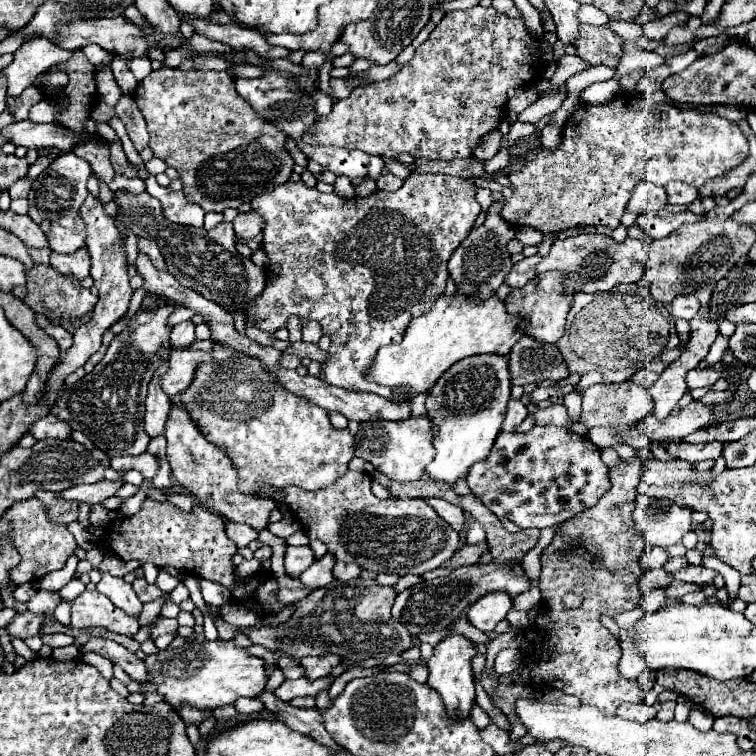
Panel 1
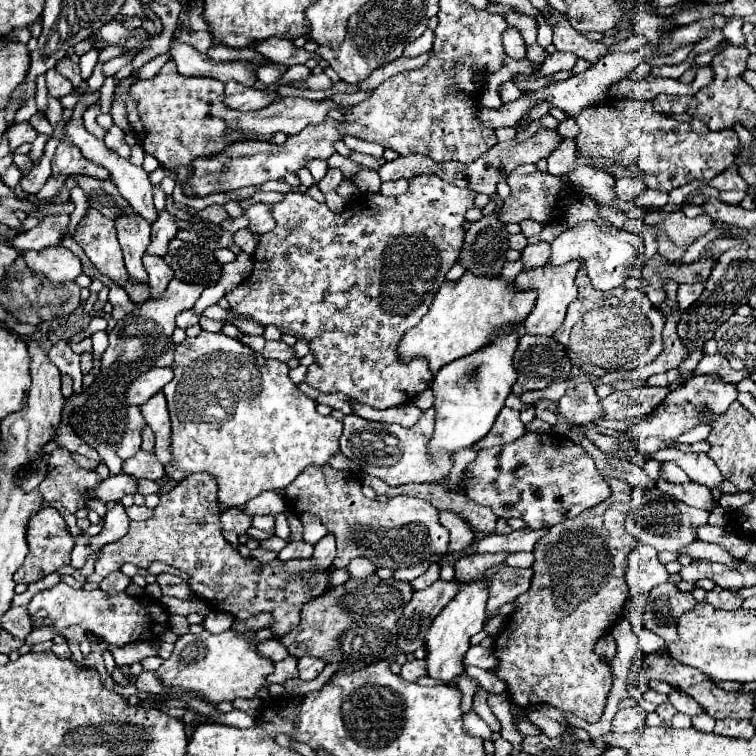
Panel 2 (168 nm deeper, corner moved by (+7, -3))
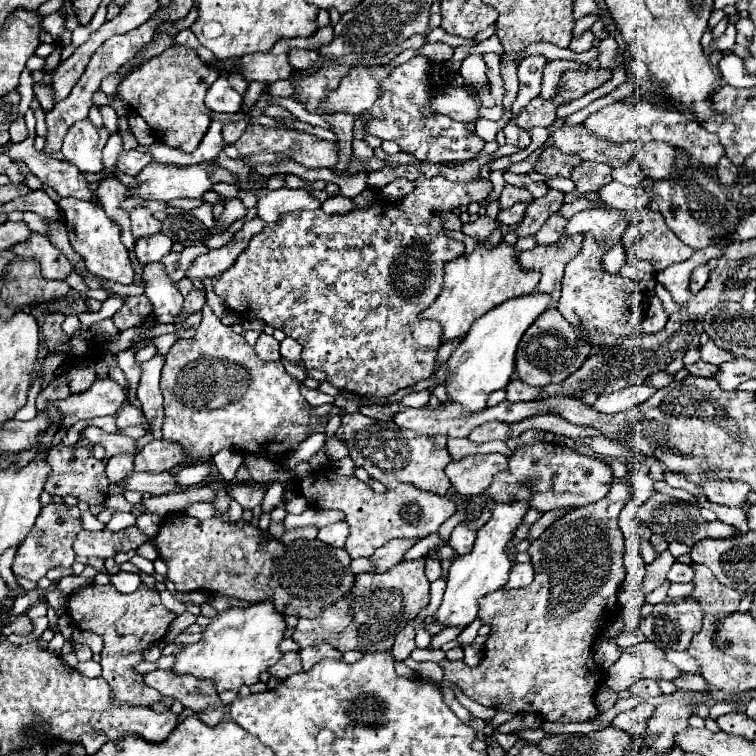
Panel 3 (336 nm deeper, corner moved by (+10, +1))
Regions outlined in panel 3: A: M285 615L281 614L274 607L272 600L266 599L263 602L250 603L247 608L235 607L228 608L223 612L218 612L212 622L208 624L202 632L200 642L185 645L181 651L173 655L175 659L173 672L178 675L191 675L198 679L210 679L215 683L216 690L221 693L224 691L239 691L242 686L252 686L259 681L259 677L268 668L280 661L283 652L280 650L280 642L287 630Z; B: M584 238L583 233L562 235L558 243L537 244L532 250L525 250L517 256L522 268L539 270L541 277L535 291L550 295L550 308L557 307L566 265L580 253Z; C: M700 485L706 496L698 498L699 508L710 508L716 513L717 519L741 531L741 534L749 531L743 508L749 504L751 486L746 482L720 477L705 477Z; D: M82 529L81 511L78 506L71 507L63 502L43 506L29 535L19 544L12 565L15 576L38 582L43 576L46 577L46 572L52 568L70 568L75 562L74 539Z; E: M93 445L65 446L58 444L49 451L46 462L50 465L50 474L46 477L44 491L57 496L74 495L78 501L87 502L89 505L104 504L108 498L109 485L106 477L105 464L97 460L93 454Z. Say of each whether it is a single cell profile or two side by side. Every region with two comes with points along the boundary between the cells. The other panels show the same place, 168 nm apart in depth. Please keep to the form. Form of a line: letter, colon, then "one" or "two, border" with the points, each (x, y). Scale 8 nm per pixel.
A: one
B: one
C: two, border (705, 496), (715, 504), (742, 509)
D: one
E: one

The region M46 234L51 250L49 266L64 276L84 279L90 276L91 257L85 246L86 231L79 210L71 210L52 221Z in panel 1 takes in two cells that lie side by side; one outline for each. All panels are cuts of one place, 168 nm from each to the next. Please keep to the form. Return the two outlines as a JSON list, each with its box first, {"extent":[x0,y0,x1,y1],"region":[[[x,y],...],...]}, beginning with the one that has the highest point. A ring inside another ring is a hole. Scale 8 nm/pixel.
[{"extent":[46,210,86,254],"region":[[[71,210],[52,221],[46,234],[51,252],[70,254],[85,247],[86,231],[79,210]]]},{"extent":[49,246,91,281],"region":[[[86,246],[70,254],[51,252],[49,266],[64,276],[80,281],[90,276],[91,257]]]}]

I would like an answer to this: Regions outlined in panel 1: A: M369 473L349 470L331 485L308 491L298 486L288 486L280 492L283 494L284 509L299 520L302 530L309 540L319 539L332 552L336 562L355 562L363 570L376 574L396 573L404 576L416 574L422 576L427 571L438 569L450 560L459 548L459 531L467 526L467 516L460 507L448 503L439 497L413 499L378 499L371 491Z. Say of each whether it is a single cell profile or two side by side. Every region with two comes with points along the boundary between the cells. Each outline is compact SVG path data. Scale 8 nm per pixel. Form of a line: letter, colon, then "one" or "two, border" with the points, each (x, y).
A: two, border (426, 499), (435, 512), (457, 532)

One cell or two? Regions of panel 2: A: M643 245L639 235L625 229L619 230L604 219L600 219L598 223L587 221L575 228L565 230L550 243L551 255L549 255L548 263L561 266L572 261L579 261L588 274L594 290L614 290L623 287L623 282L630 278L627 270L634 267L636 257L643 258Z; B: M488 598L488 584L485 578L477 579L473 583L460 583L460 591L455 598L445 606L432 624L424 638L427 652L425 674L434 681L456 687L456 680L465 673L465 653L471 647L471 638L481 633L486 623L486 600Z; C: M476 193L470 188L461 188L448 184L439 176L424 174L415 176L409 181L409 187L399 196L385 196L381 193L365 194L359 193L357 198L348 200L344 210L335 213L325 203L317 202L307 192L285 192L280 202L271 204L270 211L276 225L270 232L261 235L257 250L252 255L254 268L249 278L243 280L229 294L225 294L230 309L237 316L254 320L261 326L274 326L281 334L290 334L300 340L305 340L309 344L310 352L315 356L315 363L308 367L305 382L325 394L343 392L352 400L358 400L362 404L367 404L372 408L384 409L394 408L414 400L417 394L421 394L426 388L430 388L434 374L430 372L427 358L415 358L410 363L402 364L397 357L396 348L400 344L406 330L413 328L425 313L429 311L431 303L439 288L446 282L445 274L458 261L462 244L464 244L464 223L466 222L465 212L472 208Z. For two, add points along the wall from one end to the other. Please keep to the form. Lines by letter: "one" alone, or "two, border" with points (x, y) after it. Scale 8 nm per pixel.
A: one
B: one
C: one

